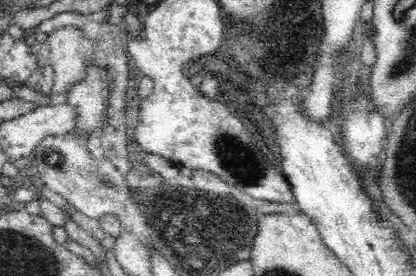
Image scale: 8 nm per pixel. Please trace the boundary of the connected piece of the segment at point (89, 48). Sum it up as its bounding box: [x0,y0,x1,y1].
[48,27,95,94]

